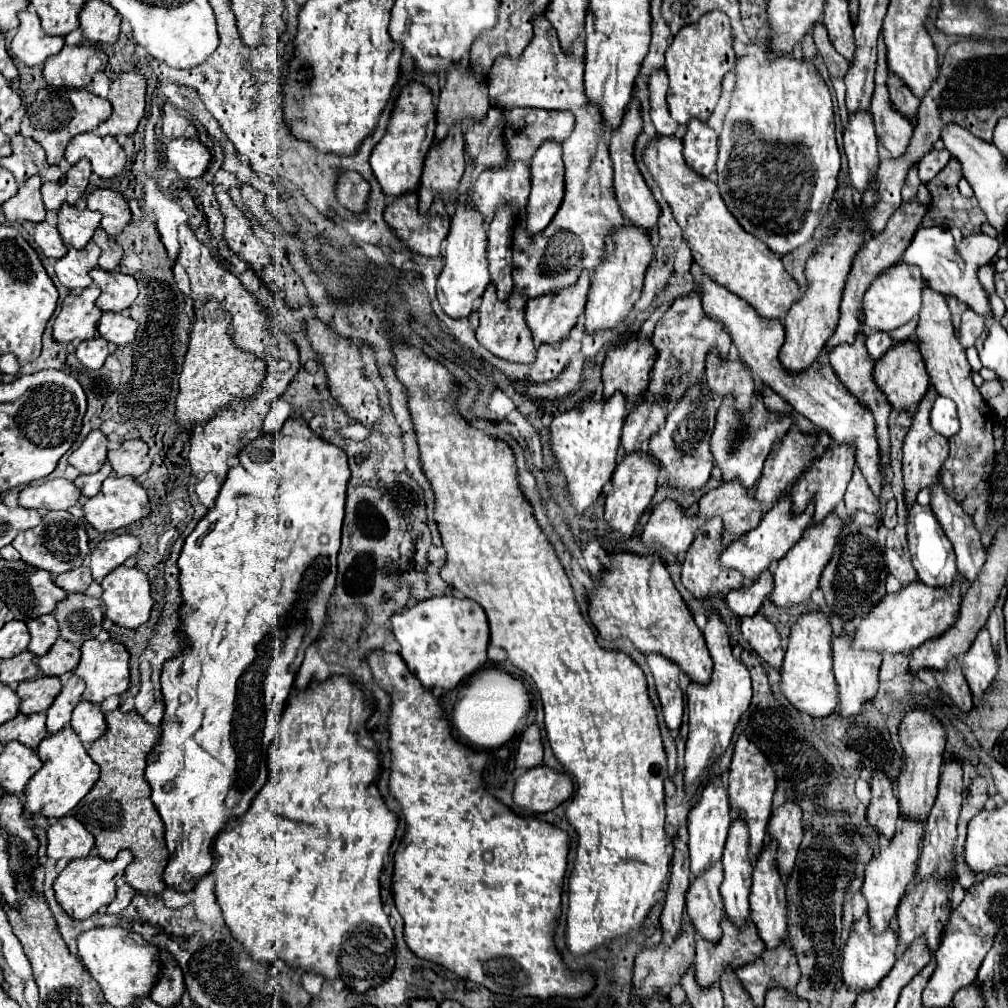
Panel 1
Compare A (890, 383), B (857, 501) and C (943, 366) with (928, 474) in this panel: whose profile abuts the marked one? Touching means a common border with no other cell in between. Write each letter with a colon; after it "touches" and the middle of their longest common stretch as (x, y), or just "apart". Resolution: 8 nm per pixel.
A: touches (919, 402)
B: apart
C: touches (945, 458)

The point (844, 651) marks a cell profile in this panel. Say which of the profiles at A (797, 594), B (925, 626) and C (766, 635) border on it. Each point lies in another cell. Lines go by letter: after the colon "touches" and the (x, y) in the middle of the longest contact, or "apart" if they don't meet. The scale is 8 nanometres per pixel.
A: apart
B: touches (863, 649)
C: apart

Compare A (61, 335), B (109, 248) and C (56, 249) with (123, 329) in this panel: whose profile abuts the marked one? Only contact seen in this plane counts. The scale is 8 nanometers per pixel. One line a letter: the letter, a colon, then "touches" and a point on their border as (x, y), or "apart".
A: touches (98, 323)
B: apart
C: apart

